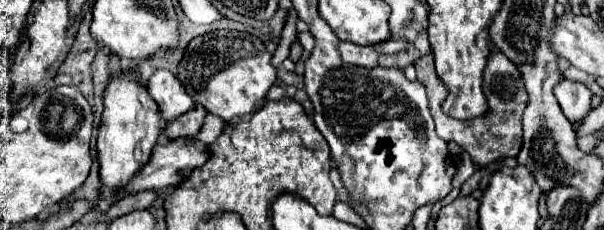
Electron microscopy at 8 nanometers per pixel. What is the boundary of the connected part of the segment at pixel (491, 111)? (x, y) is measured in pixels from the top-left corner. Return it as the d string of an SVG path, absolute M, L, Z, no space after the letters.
M498 50L490 52L486 68L484 68L484 84L482 84L482 90L484 90L484 96L488 102L488 112L484 116L468 120L468 122L454 120L442 112L442 100L448 96L448 92L446 92L446 86L438 80L438 74L434 68L434 54L430 52L422 58L418 58L414 62L414 66L418 72L418 82L422 82L428 92L430 110L432 110L432 116L436 122L436 132L442 140L456 142L480 166L492 164L494 160L500 160L500 158L518 156L518 152L522 148L522 112L528 104L528 96L526 96L526 86L522 84L522 74L518 72L518 66L506 54L502 54Z

